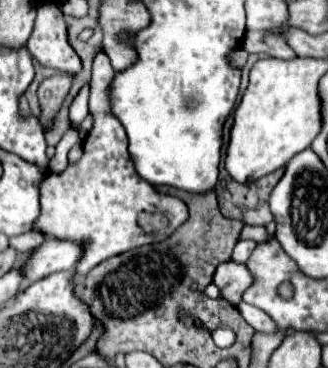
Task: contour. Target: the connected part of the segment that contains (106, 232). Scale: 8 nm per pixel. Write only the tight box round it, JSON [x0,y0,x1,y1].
[33,53,187,275]

